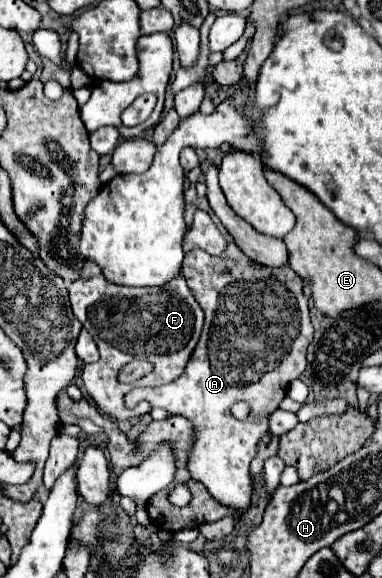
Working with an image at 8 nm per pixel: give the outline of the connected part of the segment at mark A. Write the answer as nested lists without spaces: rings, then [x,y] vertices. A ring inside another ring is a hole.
[[[227,237],[227,253],[213,257],[203,249],[189,251],[183,261],[183,277],[205,313],[205,325],[201,339],[191,353],[191,359],[183,371],[183,377],[155,389],[135,389],[125,397],[127,407],[135,407],[141,399],[149,401],[151,407],[163,407],[173,415],[183,415],[193,421],[197,439],[189,457],[189,473],[193,481],[203,483],[209,493],[235,509],[247,511],[251,499],[251,461],[259,437],[267,433],[267,417],[279,407],[281,399],[287,395],[291,381],[299,379],[307,365],[307,347],[313,341],[315,329],[309,321],[309,299],[303,295],[301,279],[289,265],[267,267],[251,261],[233,241]],[[237,401],[249,403],[249,417],[237,421],[229,407]]]

